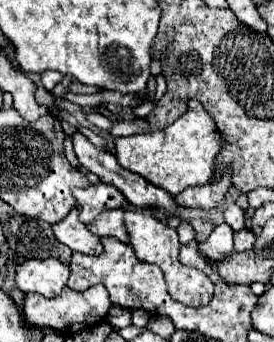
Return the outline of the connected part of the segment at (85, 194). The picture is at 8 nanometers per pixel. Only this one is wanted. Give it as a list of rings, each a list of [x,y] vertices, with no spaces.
[[[96,183],[90,185],[88,189],[76,189],[74,197],[78,201],[78,205],[82,207],[80,211],[80,221],[82,223],[92,223],[96,219],[96,215],[100,215],[102,211],[110,211],[110,209],[124,209],[128,205],[128,199],[124,197],[124,193],[108,183]]]

